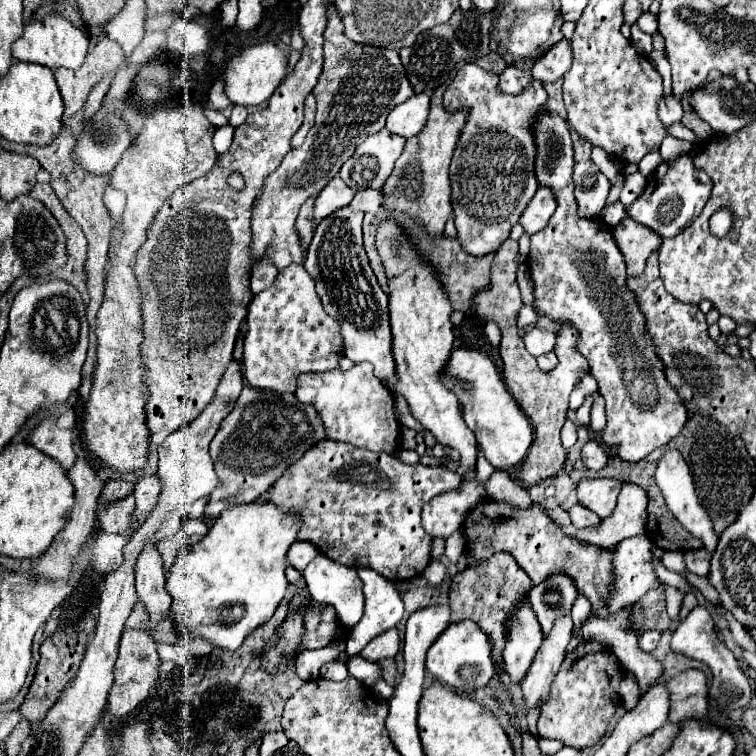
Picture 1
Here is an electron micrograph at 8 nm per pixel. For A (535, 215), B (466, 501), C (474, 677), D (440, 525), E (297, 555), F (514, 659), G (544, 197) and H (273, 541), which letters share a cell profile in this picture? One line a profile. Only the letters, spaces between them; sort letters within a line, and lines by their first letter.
A G
B D
C
E
F
H

